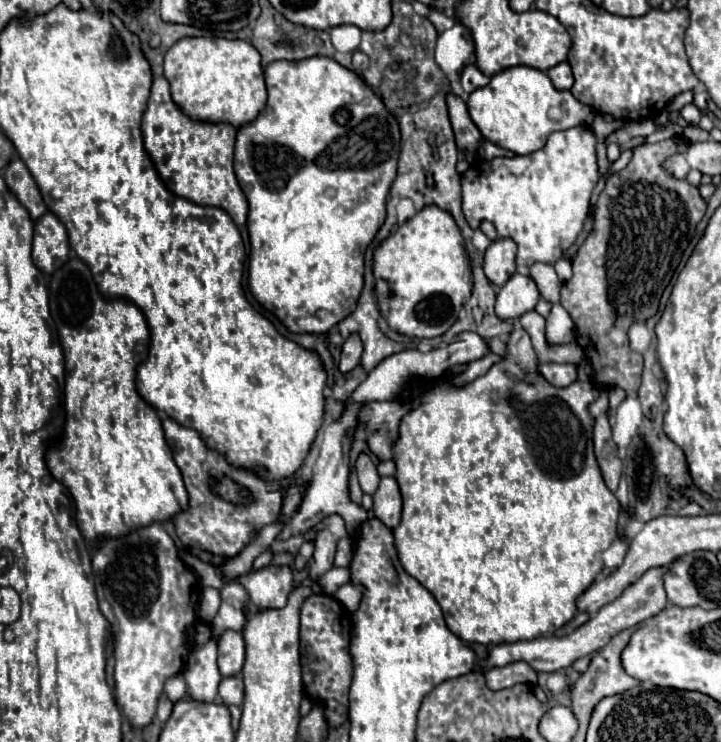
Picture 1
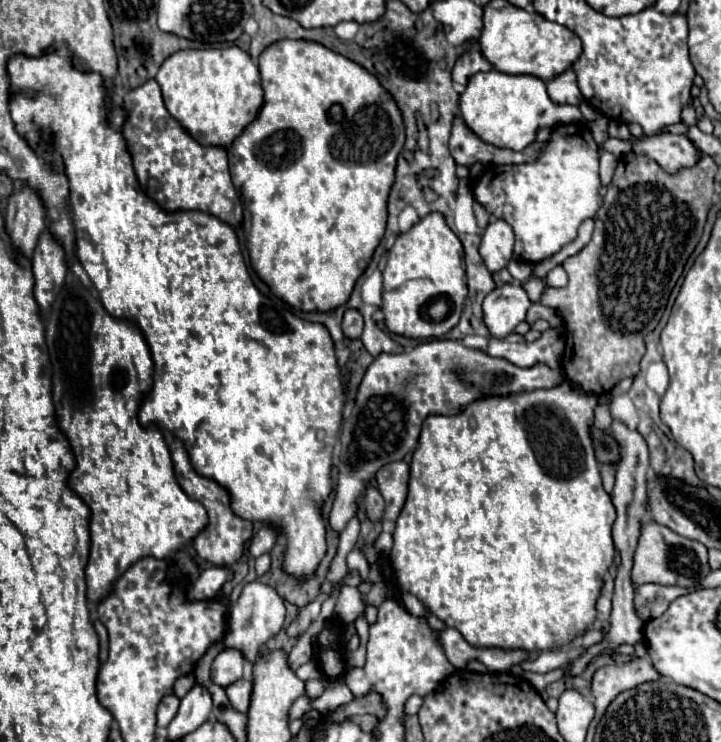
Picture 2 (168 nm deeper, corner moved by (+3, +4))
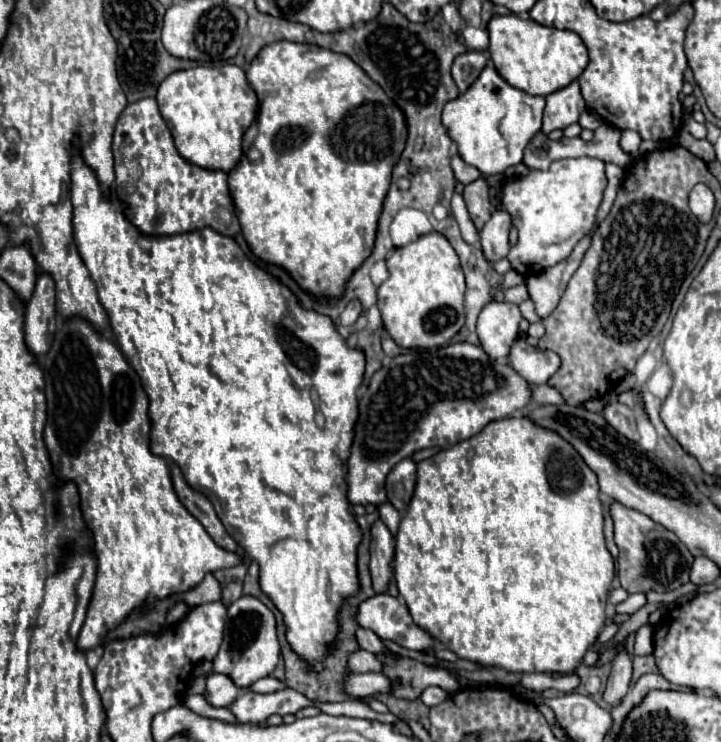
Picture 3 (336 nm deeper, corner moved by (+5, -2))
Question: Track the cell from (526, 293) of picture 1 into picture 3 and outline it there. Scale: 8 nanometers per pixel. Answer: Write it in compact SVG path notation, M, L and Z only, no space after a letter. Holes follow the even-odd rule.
M490 301L478 315L478 337L482 349L492 357L506 357L510 345L518 337L518 325L522 321L520 307L510 301Z

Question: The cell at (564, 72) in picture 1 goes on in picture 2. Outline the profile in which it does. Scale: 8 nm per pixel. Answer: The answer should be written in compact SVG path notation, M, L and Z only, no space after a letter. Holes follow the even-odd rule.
M568 69L562 75L558 75L556 79L548 81L546 87L548 87L550 99L558 105L580 105L580 101L582 101L582 93L576 83L576 73L572 69Z

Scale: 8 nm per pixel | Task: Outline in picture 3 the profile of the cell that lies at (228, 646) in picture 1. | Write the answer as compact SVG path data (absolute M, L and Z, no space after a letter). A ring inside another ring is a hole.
M210 673L206 677L206 693L204 693L204 697L214 707L226 707L238 697L238 687L234 685L234 681L228 675Z

